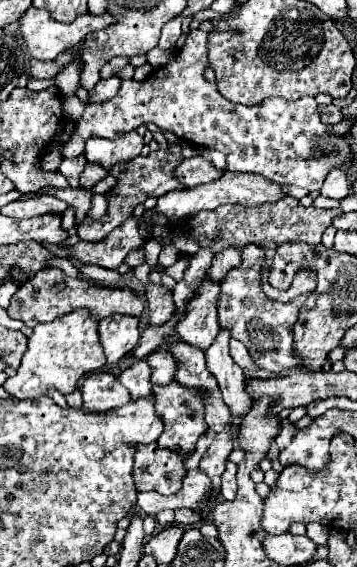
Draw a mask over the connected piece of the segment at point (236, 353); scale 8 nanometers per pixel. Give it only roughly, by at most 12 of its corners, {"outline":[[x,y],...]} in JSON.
{"outline":[[229,342],[231,358],[243,370],[259,370],[247,348],[237,342]]}

